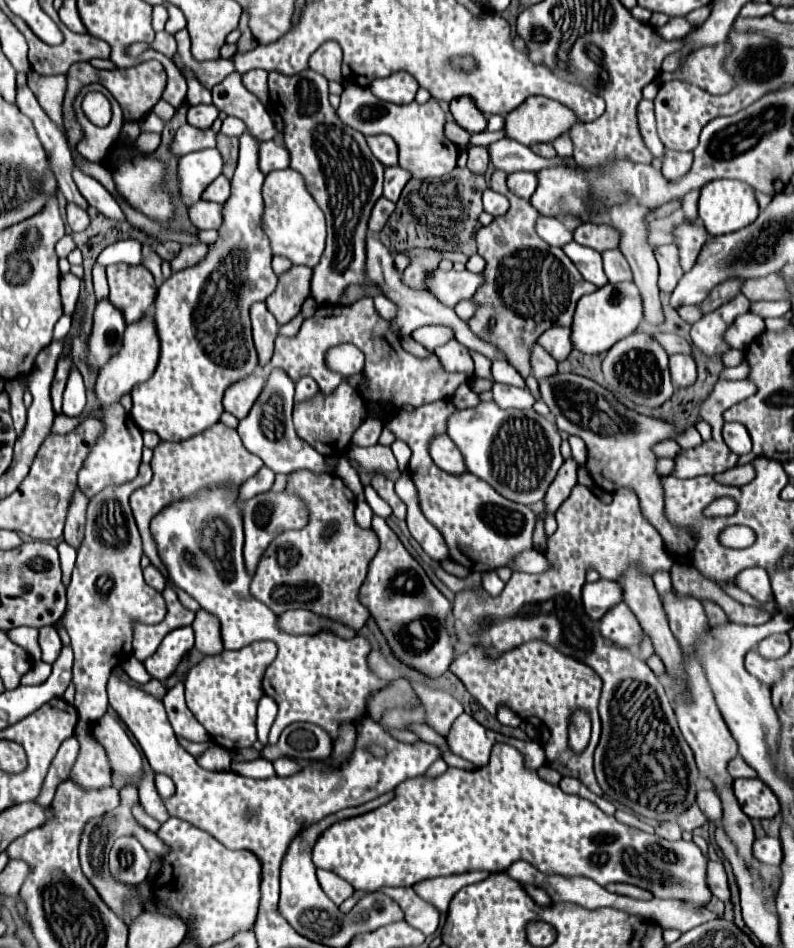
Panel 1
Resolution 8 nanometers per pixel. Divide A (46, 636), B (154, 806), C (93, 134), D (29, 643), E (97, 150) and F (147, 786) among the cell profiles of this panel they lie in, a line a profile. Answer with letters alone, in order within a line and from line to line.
A
B F
C E
D

